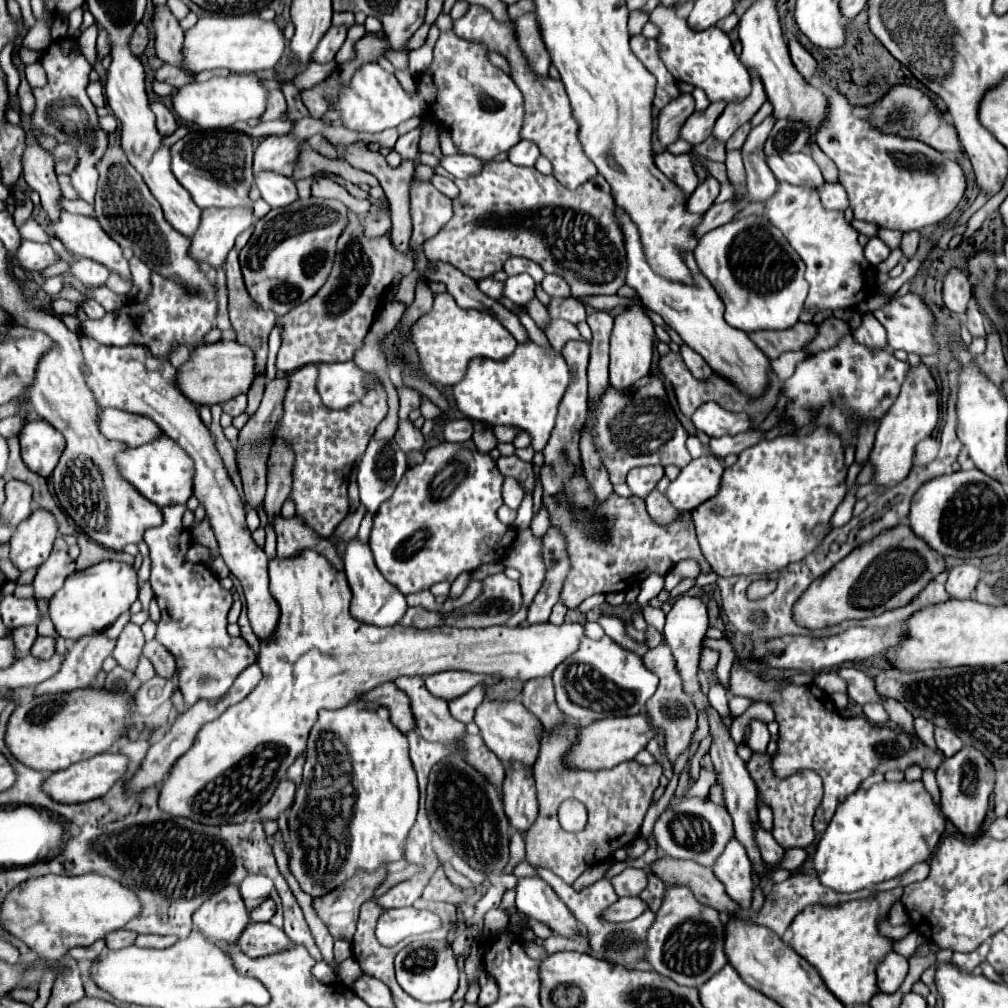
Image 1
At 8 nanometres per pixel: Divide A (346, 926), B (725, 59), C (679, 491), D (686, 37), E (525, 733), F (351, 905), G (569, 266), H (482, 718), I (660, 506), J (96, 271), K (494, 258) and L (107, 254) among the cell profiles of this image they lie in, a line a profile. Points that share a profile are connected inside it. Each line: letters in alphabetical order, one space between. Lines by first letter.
A F
B D
C
E H
G K
I
J
L

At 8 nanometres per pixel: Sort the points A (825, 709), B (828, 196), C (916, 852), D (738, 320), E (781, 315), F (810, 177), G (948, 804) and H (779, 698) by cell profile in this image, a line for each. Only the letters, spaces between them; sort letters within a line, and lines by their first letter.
A H
B
C
D E
F
G

